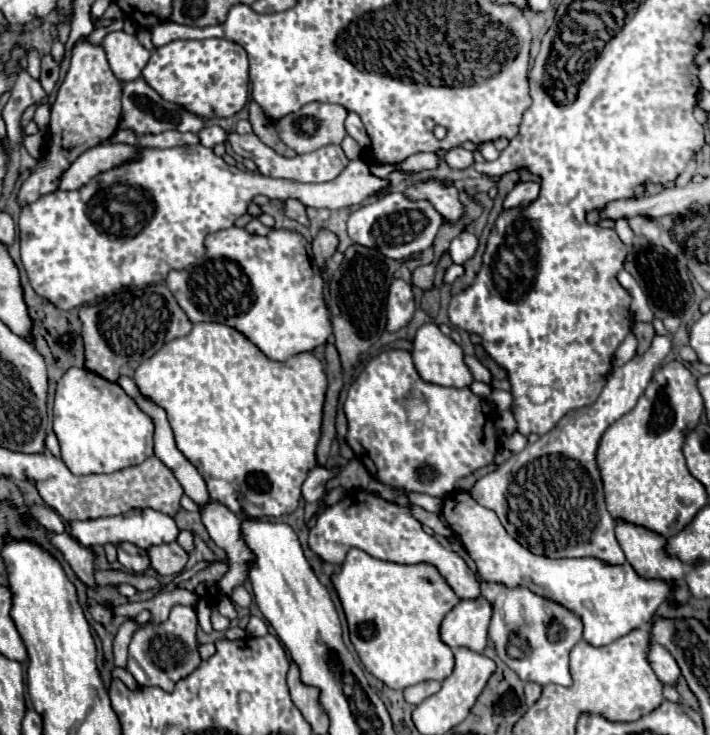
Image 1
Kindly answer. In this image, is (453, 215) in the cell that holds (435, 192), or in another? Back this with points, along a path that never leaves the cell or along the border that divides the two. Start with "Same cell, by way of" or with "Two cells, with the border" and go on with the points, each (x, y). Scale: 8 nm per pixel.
Same cell, by way of (435, 200)

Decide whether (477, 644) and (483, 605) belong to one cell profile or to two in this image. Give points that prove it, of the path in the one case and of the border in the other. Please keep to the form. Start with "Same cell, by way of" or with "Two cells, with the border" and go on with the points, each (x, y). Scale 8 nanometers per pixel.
Same cell, by way of (480, 625)

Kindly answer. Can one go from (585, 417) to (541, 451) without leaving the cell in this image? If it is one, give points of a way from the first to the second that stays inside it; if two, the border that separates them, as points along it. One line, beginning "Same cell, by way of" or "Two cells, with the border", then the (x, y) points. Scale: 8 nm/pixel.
Same cell, by way of (573, 431), (558, 431)

